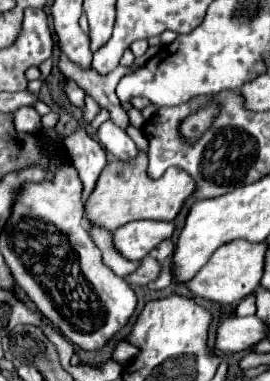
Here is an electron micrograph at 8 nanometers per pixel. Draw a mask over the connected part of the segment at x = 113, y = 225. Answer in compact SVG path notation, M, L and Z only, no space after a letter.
M139 152L137 158L131 162L113 160L103 168L95 184L95 190L85 202L85 220L91 226L109 232L133 220L173 220L181 210L185 198L191 196L193 192L195 192L195 182L191 180L191 176L187 176L187 172L179 168L169 168L159 180L149 178L147 154Z

